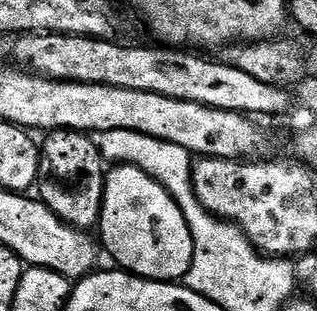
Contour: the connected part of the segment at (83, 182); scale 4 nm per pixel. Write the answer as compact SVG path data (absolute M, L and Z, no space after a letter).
M57 129L49 132L39 146L40 175L39 198L63 221L83 231L99 224L101 201L104 191L104 158L97 142L76 129Z

